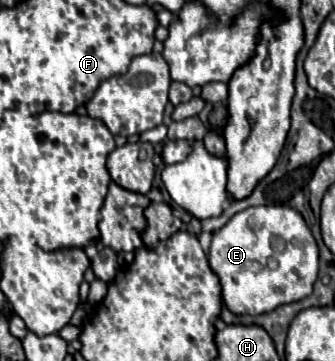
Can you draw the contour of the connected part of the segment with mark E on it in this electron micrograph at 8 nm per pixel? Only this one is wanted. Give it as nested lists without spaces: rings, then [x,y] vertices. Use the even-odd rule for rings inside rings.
[[[258,205],[236,213],[222,229],[214,231],[208,261],[220,277],[224,305],[234,315],[262,315],[280,305],[300,301],[312,293],[312,285],[318,279],[318,245],[312,231],[296,209],[282,205]]]

